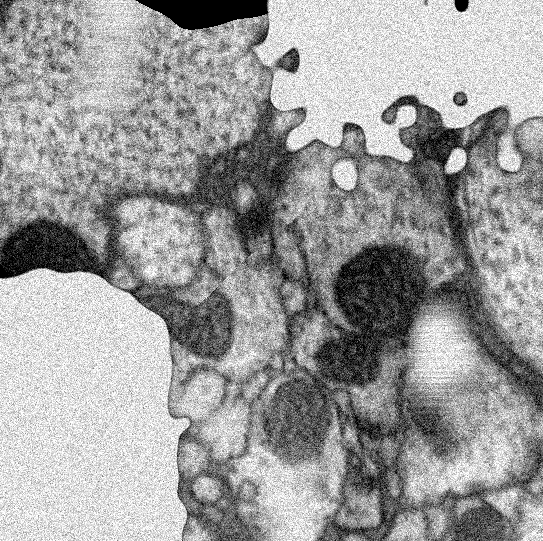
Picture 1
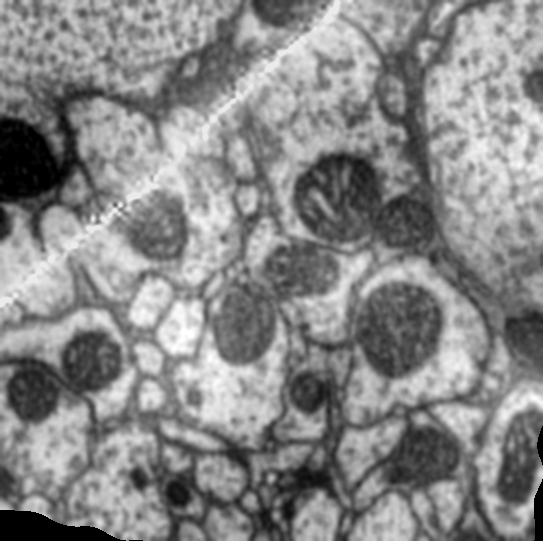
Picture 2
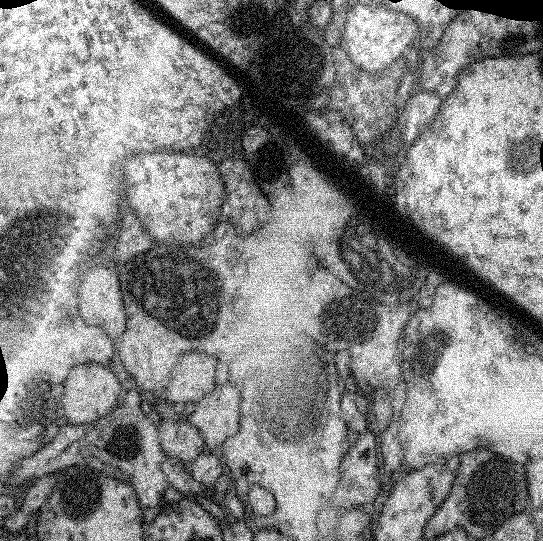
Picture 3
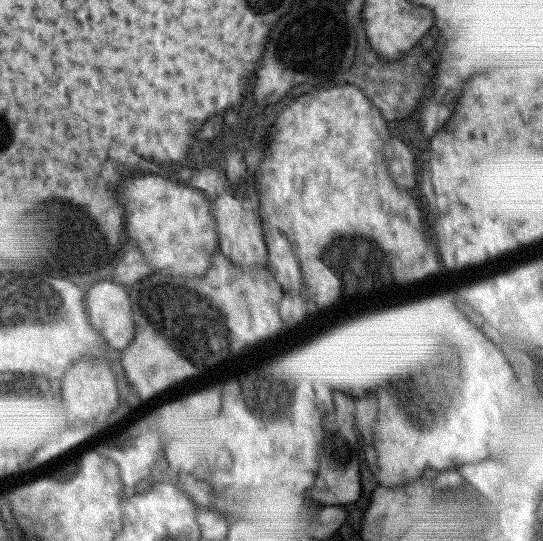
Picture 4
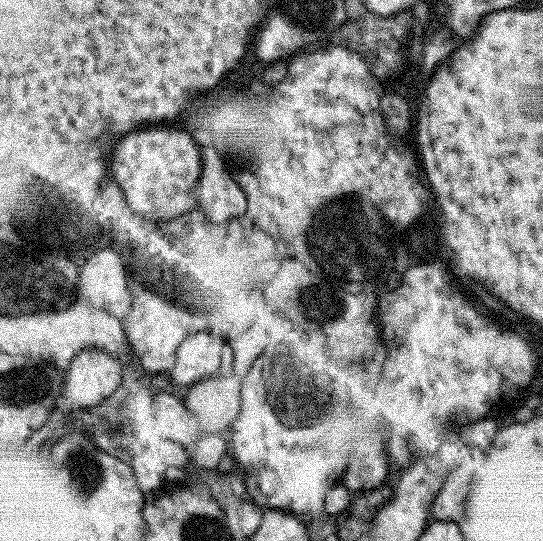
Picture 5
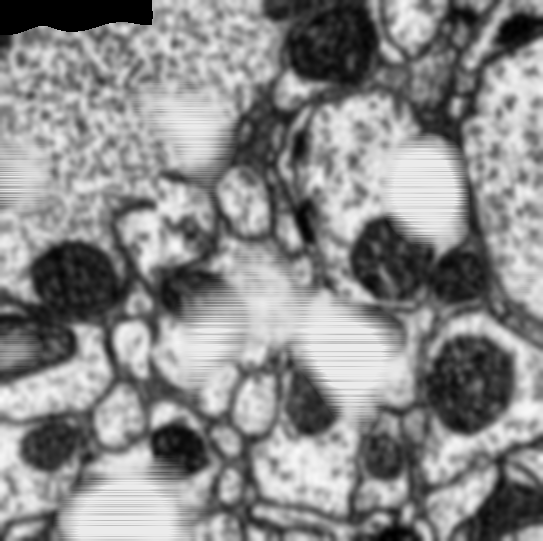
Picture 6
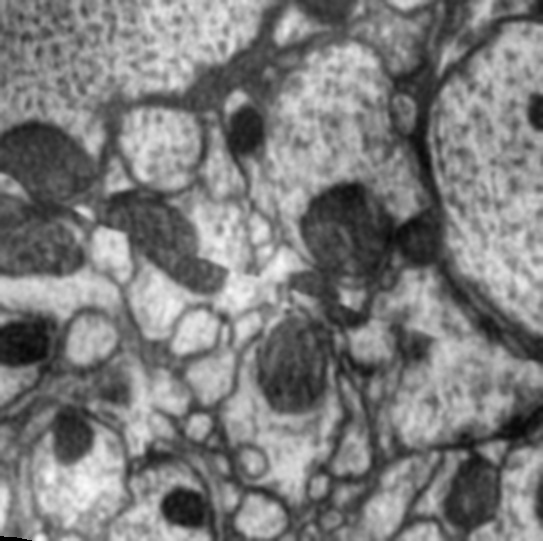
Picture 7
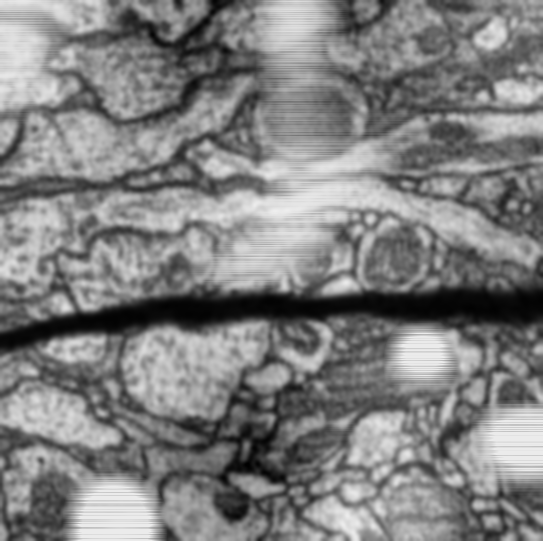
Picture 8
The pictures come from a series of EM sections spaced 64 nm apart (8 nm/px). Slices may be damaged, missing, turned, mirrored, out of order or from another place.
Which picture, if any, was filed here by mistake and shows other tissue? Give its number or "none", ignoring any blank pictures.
8

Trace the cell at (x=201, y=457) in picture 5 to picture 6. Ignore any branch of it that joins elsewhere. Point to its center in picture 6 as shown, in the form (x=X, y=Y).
(x=230, y=488)

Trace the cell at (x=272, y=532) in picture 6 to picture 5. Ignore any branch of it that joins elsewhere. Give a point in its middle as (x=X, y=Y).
(x=251, y=517)

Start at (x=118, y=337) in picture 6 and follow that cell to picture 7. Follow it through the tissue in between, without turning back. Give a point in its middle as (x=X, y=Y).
(x=110, y=252)

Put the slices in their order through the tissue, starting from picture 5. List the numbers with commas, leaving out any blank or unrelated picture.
5, 7, 3, 1, 4, 2, 6

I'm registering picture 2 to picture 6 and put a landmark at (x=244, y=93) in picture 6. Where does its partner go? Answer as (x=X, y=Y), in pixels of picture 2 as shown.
(x=199, y=29)

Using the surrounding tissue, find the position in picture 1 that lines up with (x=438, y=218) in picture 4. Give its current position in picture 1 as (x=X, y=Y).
(x=470, y=225)

